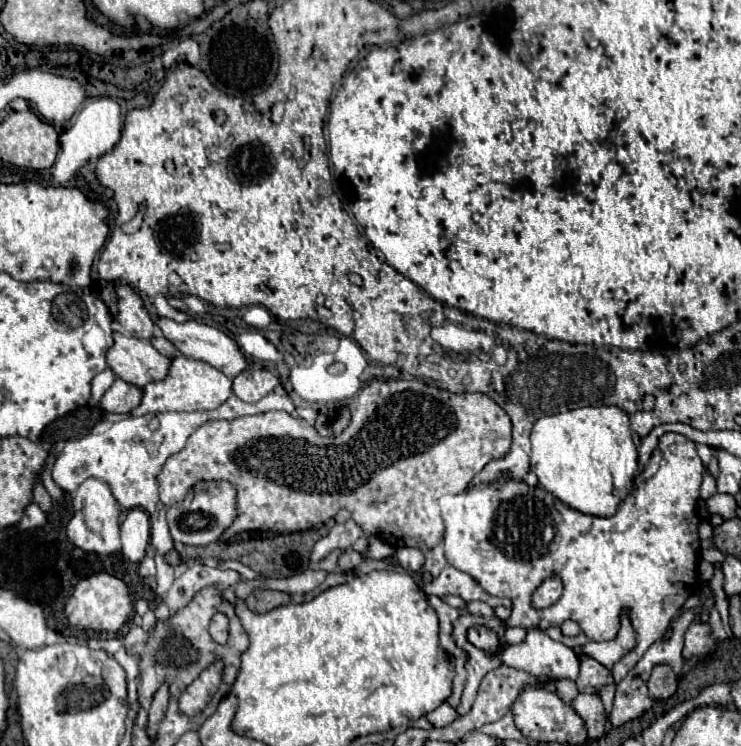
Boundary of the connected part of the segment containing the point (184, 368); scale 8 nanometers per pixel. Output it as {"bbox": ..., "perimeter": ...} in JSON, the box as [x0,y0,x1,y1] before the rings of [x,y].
{"bbox":[132,353,232,415],"perimeter":[[[182,353],[170,357],[168,375],[160,381],[152,381],[144,387],[142,403],[132,411],[132,415],[164,413],[164,411],[208,411],[220,407],[232,395],[232,379],[214,369],[204,361],[184,357]]]}

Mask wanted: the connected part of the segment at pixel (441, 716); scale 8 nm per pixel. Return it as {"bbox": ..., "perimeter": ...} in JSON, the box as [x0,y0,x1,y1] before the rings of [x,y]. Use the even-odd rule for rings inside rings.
{"bbox":[426,703,458,729],"perimeter":[[[444,703],[444,705],[440,705],[438,709],[434,709],[432,713],[428,713],[426,715],[428,717],[428,721],[432,723],[432,727],[436,727],[436,729],[440,729],[440,727],[446,727],[446,725],[450,725],[458,715],[456,715],[456,711],[448,705],[448,703]]]}

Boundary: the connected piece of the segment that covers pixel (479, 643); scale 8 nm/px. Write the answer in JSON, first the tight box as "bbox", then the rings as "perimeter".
{"bbox":[468,627,500,653],"perimeter":[[[472,627],[468,631],[468,639],[470,639],[470,643],[474,643],[476,647],[480,647],[480,649],[484,649],[488,653],[494,653],[498,649],[498,645],[500,645],[498,635],[492,633],[486,627]]]}

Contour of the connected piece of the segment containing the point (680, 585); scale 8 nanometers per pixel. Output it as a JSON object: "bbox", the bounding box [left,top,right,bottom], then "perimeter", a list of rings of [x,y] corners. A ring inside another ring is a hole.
{"bbox":[436,433,704,683],"perimeter":[[[664,433],[652,451],[648,465],[634,479],[632,489],[612,517],[580,513],[562,501],[558,501],[556,507],[556,497],[552,493],[544,491],[540,485],[530,487],[524,481],[516,481],[508,473],[468,485],[462,493],[456,493],[456,485],[452,483],[450,489],[436,499],[438,513],[444,523],[444,535],[440,541],[444,543],[446,561],[458,571],[474,577],[486,593],[508,597],[512,601],[512,615],[506,621],[508,627],[518,625],[546,631],[550,627],[560,627],[566,619],[572,619],[580,625],[588,639],[610,641],[620,629],[620,615],[626,613],[638,633],[638,645],[632,653],[628,653],[628,659],[620,659],[612,667],[614,681],[620,683],[620,679],[634,669],[646,649],[664,635],[672,617],[682,609],[698,583],[700,517],[696,513],[696,505],[700,501],[702,473],[704,465],[696,453],[696,443],[680,433]],[[552,571],[562,577],[562,597],[550,609],[532,609],[532,593],[548,575],[552,575]]]}

